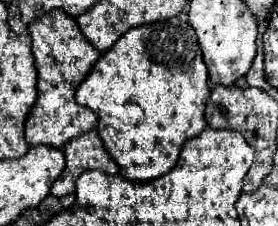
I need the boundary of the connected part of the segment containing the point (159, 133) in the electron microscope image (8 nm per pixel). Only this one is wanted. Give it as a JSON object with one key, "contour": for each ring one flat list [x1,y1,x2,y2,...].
{"contour":[[178,16,166,20,166,26,158,26,158,32,156,24,130,28,124,36,120,36,112,50,106,50,100,60,94,62,92,70,76,90,76,102,82,102,98,114,98,134,104,146,108,146,112,158,120,164,120,174,140,182,168,174,174,168,184,142,206,128,204,106,208,96,208,68,202,60,196,34,192,26]]}

